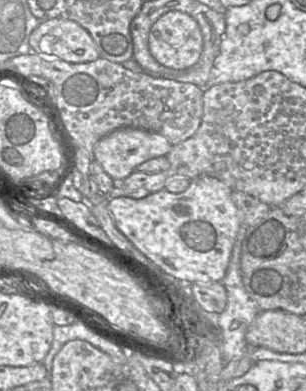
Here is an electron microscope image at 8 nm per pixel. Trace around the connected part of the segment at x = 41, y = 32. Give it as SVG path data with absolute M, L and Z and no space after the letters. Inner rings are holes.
M55 18L41 21L29 38L32 54L68 63L86 63L100 58L89 32L78 23Z

